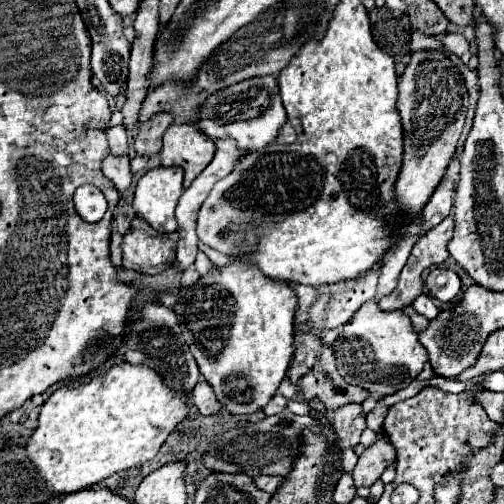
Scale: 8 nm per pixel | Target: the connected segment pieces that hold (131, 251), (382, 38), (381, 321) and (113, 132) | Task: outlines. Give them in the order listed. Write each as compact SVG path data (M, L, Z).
M134 218L130 230L122 240L122 268L160 274L172 266L172 254L176 254L176 232L160 234L152 230L142 218Z
M388 6L370 10L372 36L384 52L390 52L396 62L410 56L410 22L408 14L400 10L390 10Z
M376 300L364 302L360 310L344 324L338 340L334 342L336 368L340 376L354 386L368 390L376 398L396 394L406 388L424 368L428 354L418 342L410 316L402 310L384 312Z
M124 126L110 128L106 132L106 136L108 136L108 142L110 142L110 150L114 154L128 154L128 136L126 136Z

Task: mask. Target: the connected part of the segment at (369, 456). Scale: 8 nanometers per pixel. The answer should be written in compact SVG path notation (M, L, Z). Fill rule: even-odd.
M378 434L378 440L364 450L356 464L356 488L372 486L382 472L396 460L396 448L386 434Z

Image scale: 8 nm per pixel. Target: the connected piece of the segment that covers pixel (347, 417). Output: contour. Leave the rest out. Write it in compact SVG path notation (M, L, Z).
M344 404L334 414L334 428L338 436L356 446L360 442L360 434L366 430L366 414L360 404Z

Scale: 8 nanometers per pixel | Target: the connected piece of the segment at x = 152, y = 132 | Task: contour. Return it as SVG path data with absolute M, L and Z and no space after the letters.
M158 112L148 122L138 126L138 136L134 140L136 156L152 156L162 148L162 134L172 124L172 114Z

